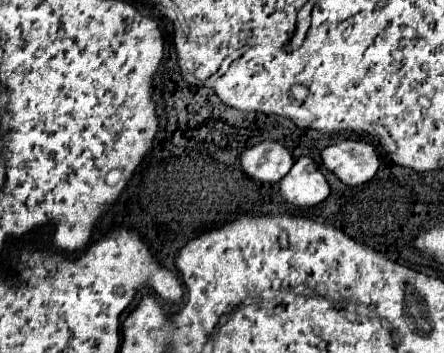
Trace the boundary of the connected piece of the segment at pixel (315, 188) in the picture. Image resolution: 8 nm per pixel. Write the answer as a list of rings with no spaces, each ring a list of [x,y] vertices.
[[[309,156],[299,158],[279,184],[281,196],[295,206],[315,206],[329,196],[329,184],[319,164]]]

